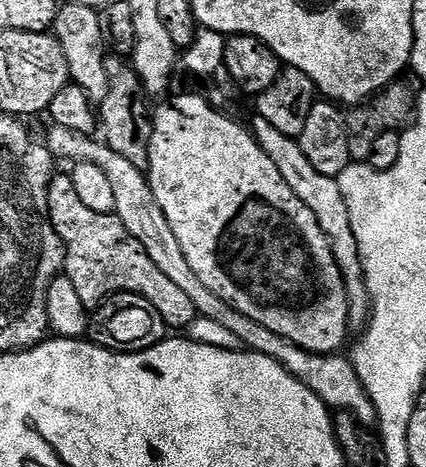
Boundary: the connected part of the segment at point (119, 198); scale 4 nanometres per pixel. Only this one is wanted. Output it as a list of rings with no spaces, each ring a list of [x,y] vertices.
[[[52,127],[50,131],[51,133],[45,136],[45,143],[56,161],[71,160],[72,165],[92,164],[101,166],[101,170],[105,170],[105,175],[109,178],[110,185],[113,186],[114,215],[118,216],[125,230],[129,230],[129,234],[133,234],[133,238],[137,238],[137,242],[145,246],[145,254],[153,258],[157,270],[167,275],[192,300],[196,316],[209,318],[217,322],[217,326],[230,330],[236,338],[241,338],[246,351],[265,354],[265,358],[273,358],[289,374],[293,374],[297,382],[313,390],[313,394],[317,394],[317,398],[321,398],[328,409],[353,414],[360,422],[368,426],[376,423],[375,407],[366,390],[361,386],[355,368],[346,355],[326,356],[316,352],[306,352],[301,346],[273,334],[273,330],[261,326],[261,322],[253,322],[253,318],[245,318],[245,314],[233,310],[229,302],[217,298],[217,294],[213,294],[213,290],[209,290],[205,282],[201,282],[201,278],[193,274],[189,262],[185,262],[181,242],[177,242],[173,229],[169,227],[169,218],[165,218],[165,210],[161,210],[161,206],[157,206],[157,198],[153,198],[151,183],[147,181],[144,169],[133,166],[133,162],[121,158],[121,154],[108,148],[106,143],[98,139],[95,141],[95,138],[91,136],[82,136],[79,132],[57,127]]]

